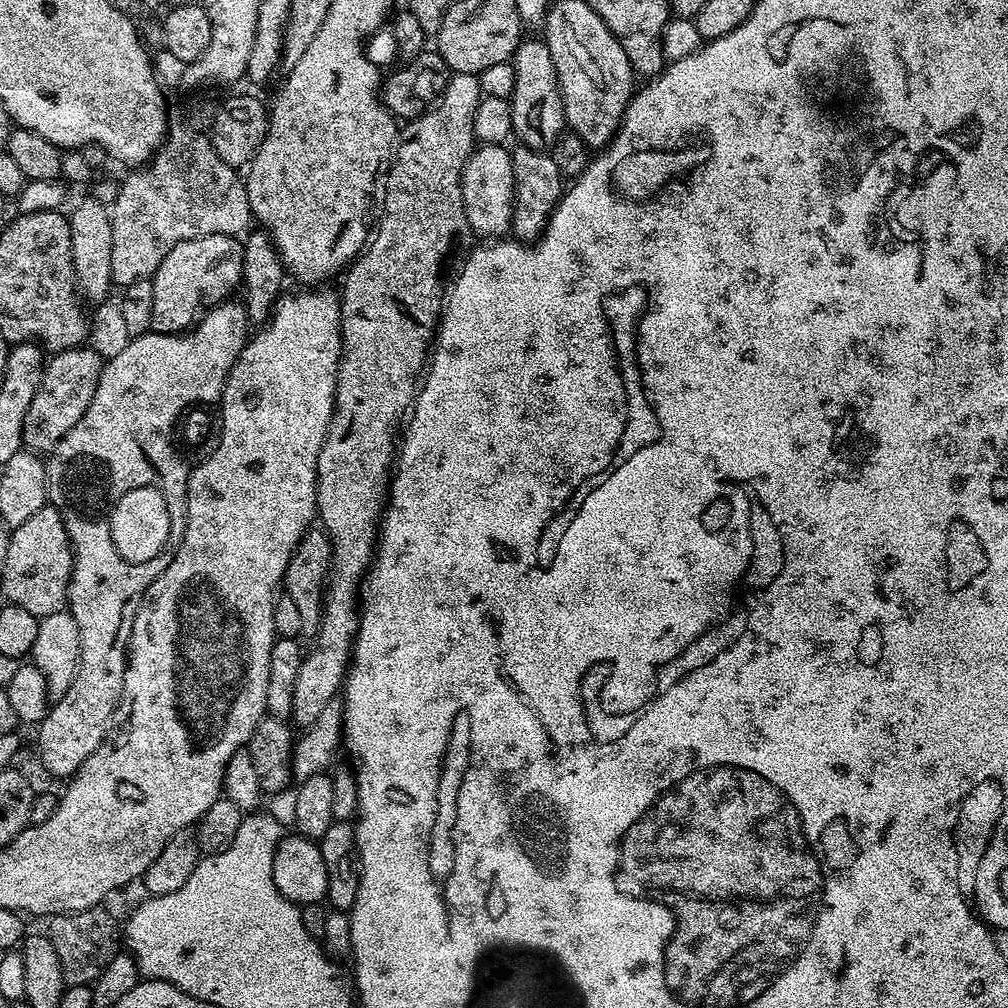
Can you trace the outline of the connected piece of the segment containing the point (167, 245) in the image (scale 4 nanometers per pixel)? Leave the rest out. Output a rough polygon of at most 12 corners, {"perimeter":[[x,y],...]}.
{"perimeter":[[173,107],[164,143],[110,202],[113,285],[178,242],[239,237],[245,177],[214,108]]}

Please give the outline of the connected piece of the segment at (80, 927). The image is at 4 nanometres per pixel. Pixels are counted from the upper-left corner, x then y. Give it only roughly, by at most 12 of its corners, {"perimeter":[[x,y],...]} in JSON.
{"perimeter":[[97,906],[47,921],[68,984],[91,985],[122,948]]}

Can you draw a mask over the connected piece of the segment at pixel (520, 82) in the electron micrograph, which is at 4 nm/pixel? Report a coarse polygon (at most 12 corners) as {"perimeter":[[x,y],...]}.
{"perimeter":[[525,39],[512,130],[525,148],[552,150],[566,132],[554,58]]}

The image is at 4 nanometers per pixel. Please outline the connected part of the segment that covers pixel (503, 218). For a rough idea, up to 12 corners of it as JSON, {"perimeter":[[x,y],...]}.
{"perimeter":[[472,149],[462,174],[468,228],[484,238],[511,229],[512,153]]}

